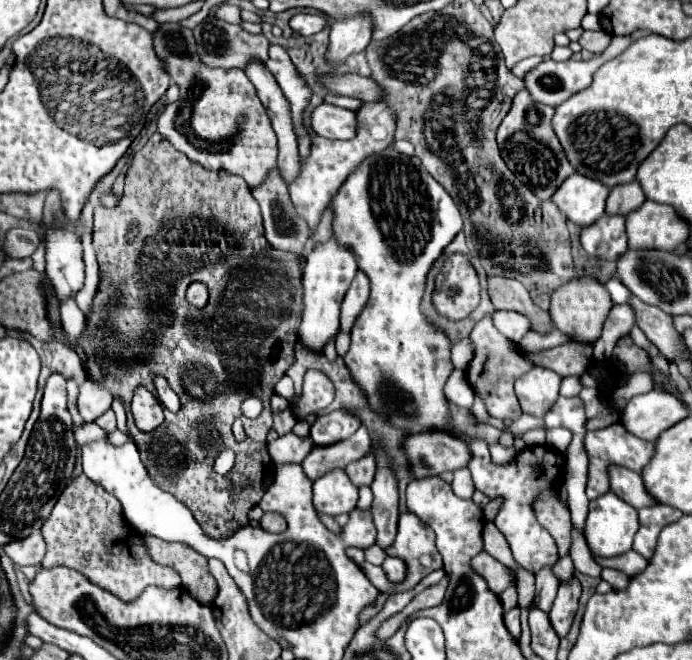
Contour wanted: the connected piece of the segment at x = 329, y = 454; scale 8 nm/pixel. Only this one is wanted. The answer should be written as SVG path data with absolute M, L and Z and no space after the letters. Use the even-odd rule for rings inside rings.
M362 424L348 440L330 446L316 446L302 462L306 476L314 482L332 468L346 468L346 464L362 458L370 452L370 436L366 426Z

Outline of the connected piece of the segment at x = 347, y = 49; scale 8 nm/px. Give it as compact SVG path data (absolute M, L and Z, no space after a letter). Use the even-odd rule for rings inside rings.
M352 16L340 22L332 22L330 44L326 50L326 62L340 66L350 54L362 52L372 38L372 24L368 16Z

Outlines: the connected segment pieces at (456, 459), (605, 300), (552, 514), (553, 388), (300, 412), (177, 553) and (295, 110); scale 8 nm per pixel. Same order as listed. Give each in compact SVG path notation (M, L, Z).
M442 432L412 434L404 442L414 478L438 476L446 470L454 472L470 462L470 446Z
M576 278L560 288L556 288L550 296L550 318L554 326L566 334L572 342L578 344L594 344L602 334L602 324L612 308L612 300L608 290L592 278Z
M546 490L538 496L538 500L534 502L534 514L540 522L540 526L544 526L550 536L556 540L558 552L560 556L568 554L570 550L570 510L566 504L560 502L558 494L552 490Z
M532 368L528 374L516 380L516 396L520 400L522 412L532 414L536 418L544 418L544 414L554 406L554 400L560 392L562 376L548 368Z
M308 370L304 376L302 396L294 398L294 402L292 402L292 416L296 420L302 420L302 418L326 408L332 400L334 400L332 380L320 370Z
M144 536L148 544L152 560L158 564L174 568L182 576L182 586L202 604L212 604L216 596L216 584L214 576L210 576L210 570L206 568L208 560L206 556L198 556L198 552L188 544L178 542L162 542L152 536Z
M270 46L266 66L274 74L276 82L280 84L280 88L282 88L282 92L290 104L294 134L296 136L308 136L308 130L304 128L304 110L310 104L312 88L300 76L298 68L292 64L292 60L288 58L288 54L282 46Z

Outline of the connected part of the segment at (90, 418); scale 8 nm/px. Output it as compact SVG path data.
M82 380L80 382L80 396L78 396L78 408L80 414L86 418L86 422L94 422L98 416L102 416L112 404L112 394L96 380Z

